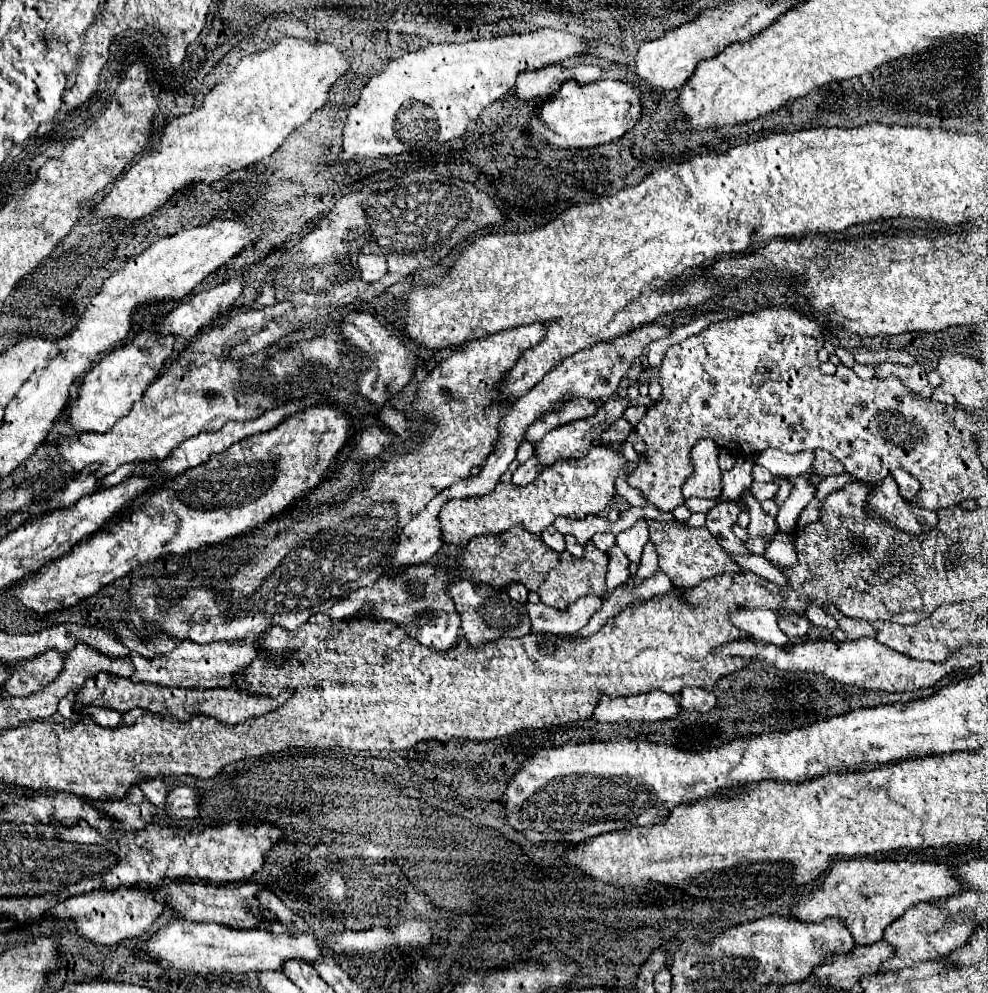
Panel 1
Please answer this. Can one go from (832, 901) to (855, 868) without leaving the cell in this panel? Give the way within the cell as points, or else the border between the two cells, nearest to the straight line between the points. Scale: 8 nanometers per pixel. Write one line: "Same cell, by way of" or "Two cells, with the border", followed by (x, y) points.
Same cell, by way of (832, 891), (832, 881)

